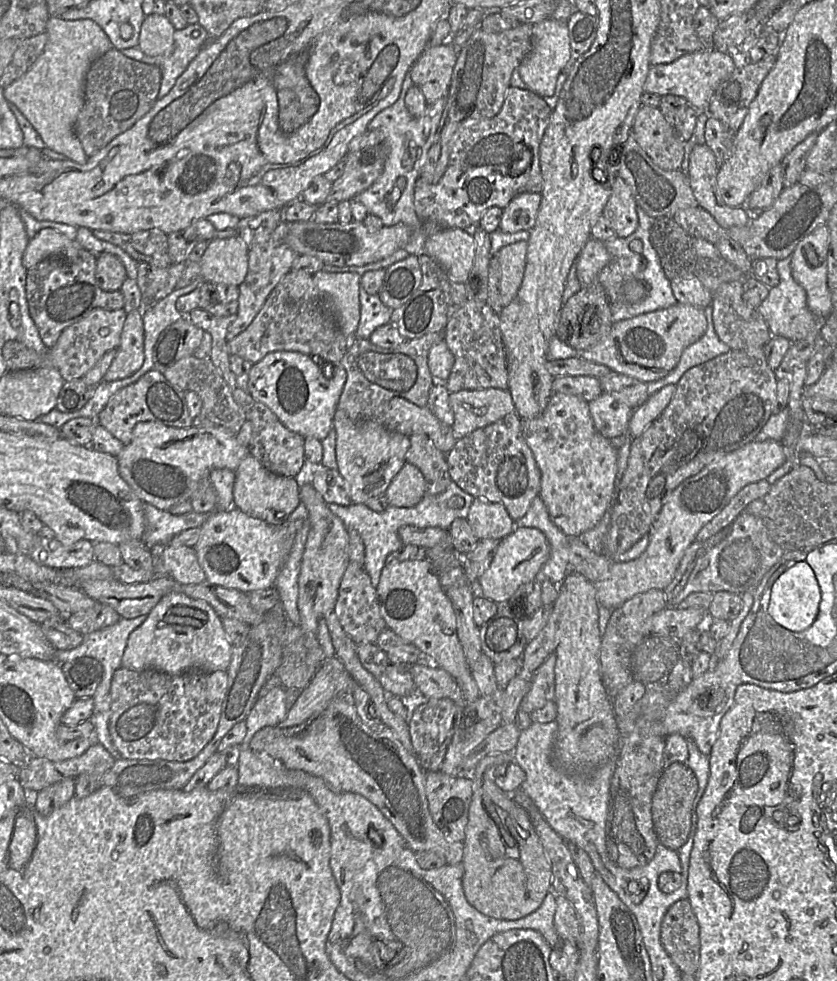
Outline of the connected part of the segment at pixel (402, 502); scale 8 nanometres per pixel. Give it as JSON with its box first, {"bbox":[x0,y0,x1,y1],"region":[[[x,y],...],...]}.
{"bbox":[385,463,425,508],"region":[[[405,463],[385,491],[388,504],[410,508],[417,505],[425,495],[425,478],[413,464]]]}

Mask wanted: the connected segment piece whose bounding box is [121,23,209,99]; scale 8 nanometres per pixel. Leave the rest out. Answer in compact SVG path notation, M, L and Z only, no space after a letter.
M199 23L188 24L185 28L175 30L173 33L174 50L168 56L147 56L137 46L121 51L129 58L160 67L162 71L158 93L160 99L172 89L179 76L199 54L208 36L206 29Z

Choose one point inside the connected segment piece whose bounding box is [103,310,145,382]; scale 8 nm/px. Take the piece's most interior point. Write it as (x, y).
(130, 356)

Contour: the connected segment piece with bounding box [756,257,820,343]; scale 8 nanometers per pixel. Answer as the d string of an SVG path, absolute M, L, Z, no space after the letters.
M790 257L777 262L778 285L771 287L767 298L756 308L766 321L772 337L783 337L792 343L801 340L816 340L820 321L817 321L807 306L805 289L792 277Z

